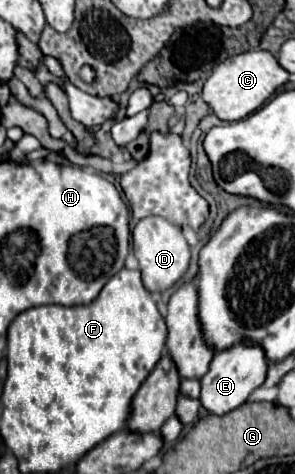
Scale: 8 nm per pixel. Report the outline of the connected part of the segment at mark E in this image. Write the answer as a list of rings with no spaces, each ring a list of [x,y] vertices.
[[[233,344],[213,356],[209,372],[201,378],[201,404],[211,412],[211,414],[227,414],[235,408],[239,408],[243,402],[247,402],[249,394],[259,388],[269,370],[269,360],[259,344]]]

